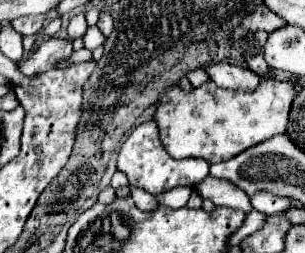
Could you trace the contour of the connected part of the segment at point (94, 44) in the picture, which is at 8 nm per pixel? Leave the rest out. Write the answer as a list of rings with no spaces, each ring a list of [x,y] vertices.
[[[89,27],[87,29],[87,33],[85,33],[85,37],[83,37],[83,41],[85,41],[85,47],[87,49],[97,49],[97,47],[101,47],[103,43],[105,43],[105,35],[99,31],[99,27]]]

